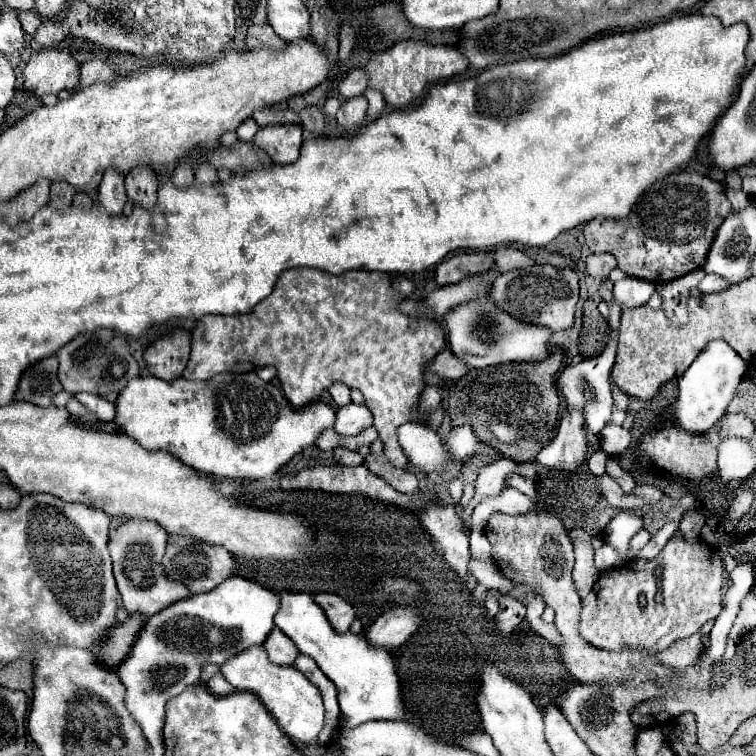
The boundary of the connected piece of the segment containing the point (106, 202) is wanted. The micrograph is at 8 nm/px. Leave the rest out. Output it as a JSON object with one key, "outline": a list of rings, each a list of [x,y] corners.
{"outline":[[[108,169],[104,173],[102,183],[98,187],[98,201],[108,215],[120,215],[122,213],[128,197],[124,191],[124,177],[118,171]]]}

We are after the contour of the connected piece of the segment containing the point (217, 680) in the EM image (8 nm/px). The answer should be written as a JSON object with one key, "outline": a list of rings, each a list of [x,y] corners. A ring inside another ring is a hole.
{"outline":[[[220,673],[214,675],[214,677],[208,681],[208,689],[210,689],[214,695],[228,695],[228,693],[234,691],[234,687],[232,687]]]}

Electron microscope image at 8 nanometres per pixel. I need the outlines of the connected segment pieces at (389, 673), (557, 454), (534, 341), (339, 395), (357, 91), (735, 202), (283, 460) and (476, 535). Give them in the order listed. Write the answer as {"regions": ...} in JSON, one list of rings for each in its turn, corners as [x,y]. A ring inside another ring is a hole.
{"regions":[[[[284,591],[278,593],[278,597],[280,609],[274,615],[274,625],[294,641],[300,653],[312,657],[330,681],[334,681],[338,687],[342,727],[358,727],[366,721],[378,719],[408,719],[394,659],[386,649],[374,649],[364,641],[362,635],[354,635],[350,631],[338,635],[310,593]]],[[[564,415],[558,435],[540,449],[536,461],[558,471],[574,471],[586,459],[586,431],[582,415]]],[[[488,295],[456,307],[446,315],[444,323],[446,323],[446,339],[452,353],[474,369],[484,369],[490,365],[510,361],[542,361],[550,353],[550,335],[552,335],[550,329],[520,323],[518,319],[500,311],[488,299]]],[[[334,383],[334,385],[330,387],[330,395],[332,395],[332,399],[334,399],[334,403],[336,403],[338,407],[350,403],[350,387],[348,387],[348,385]]],[[[352,69],[338,85],[338,93],[340,97],[348,99],[348,97],[356,97],[362,95],[368,87],[368,77],[364,73],[364,69]]],[[[728,189],[728,201],[734,211],[742,211],[744,205],[748,203],[748,197],[740,189]]],[[[254,371],[250,373],[220,373],[210,381],[188,381],[178,377],[176,381],[164,381],[158,377],[134,377],[116,399],[114,423],[128,437],[138,441],[144,449],[166,449],[186,465],[226,479],[268,479],[282,465],[286,465],[296,453],[306,447],[314,447],[316,437],[334,425],[334,409],[322,401],[294,409],[282,391],[262,381]]],[[[472,529],[472,533],[470,533],[470,553],[476,559],[482,559],[482,561],[492,559],[492,545],[488,543],[482,529]]]]}

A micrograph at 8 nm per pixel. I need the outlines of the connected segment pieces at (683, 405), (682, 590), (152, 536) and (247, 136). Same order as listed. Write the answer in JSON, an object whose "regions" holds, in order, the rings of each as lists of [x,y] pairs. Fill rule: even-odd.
{"regions":[[[[712,341],[704,351],[694,359],[694,363],[678,379],[678,397],[674,401],[674,421],[686,433],[704,433],[708,431],[726,411],[732,401],[738,383],[744,377],[746,361],[736,355],[724,341]]],[[[672,537],[654,563],[662,569],[662,603],[642,603],[636,597],[634,565],[600,575],[592,593],[582,601],[580,635],[588,643],[608,651],[646,649],[648,653],[658,653],[674,641],[698,633],[704,623],[722,613],[724,563],[704,541],[688,543],[682,537]]],[[[130,519],[110,531],[108,549],[114,563],[114,577],[128,613],[132,615],[140,613],[144,617],[150,617],[162,611],[164,607],[168,607],[170,603],[190,595],[190,591],[184,585],[162,573],[162,557],[166,543],[168,543],[168,533],[154,521]]],[[[250,117],[250,119],[246,119],[246,121],[236,129],[236,135],[238,135],[240,141],[252,141],[252,137],[254,137],[256,131],[258,131],[258,125],[256,125],[256,121]]]]}

